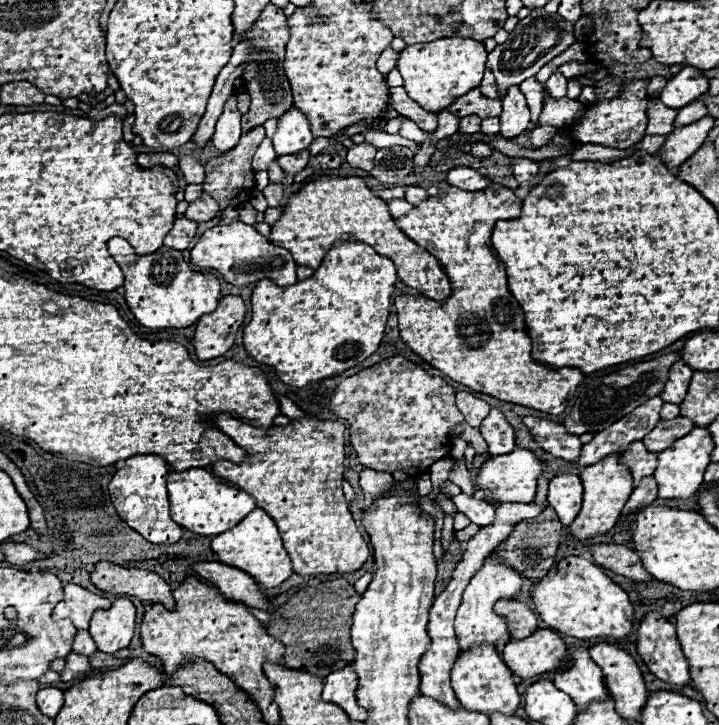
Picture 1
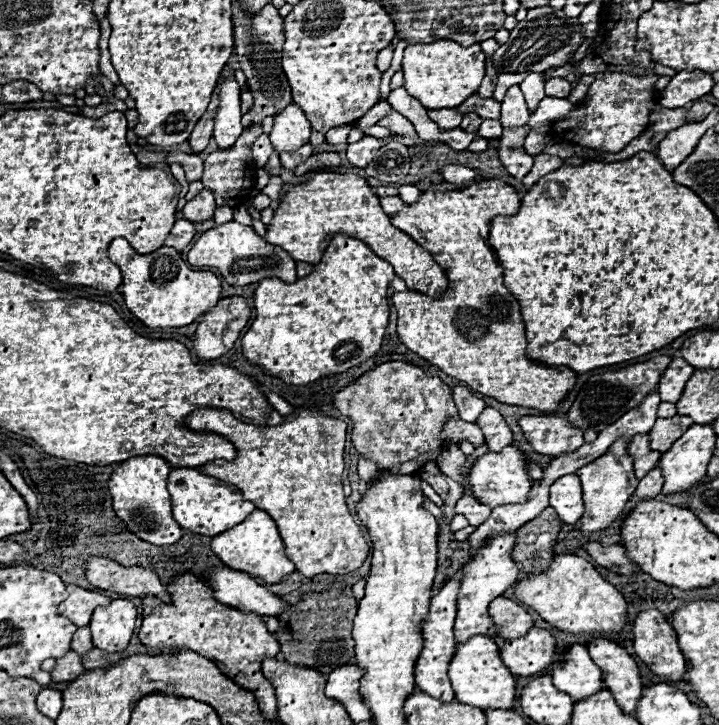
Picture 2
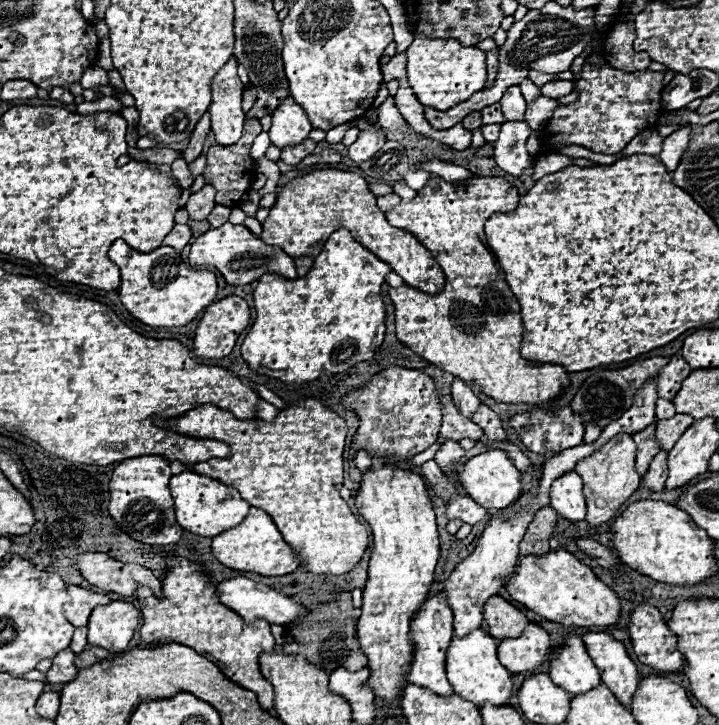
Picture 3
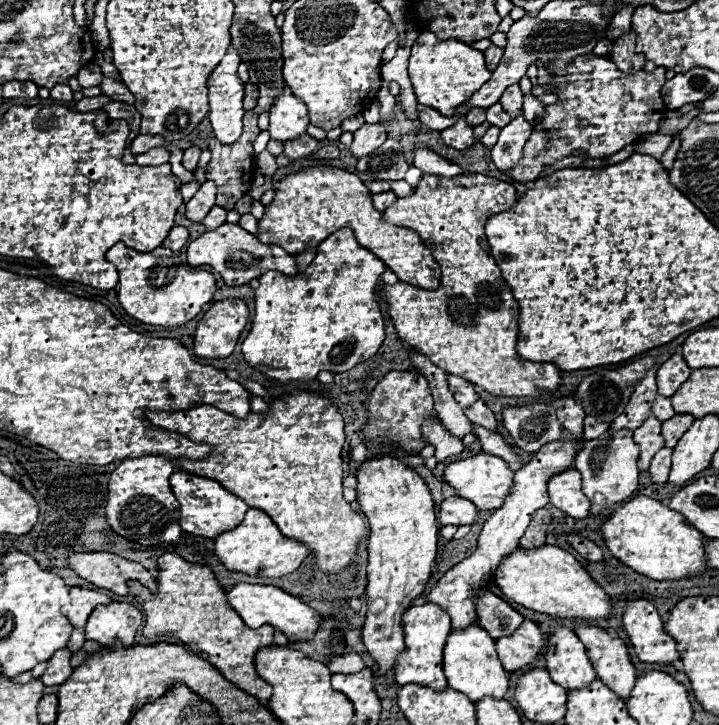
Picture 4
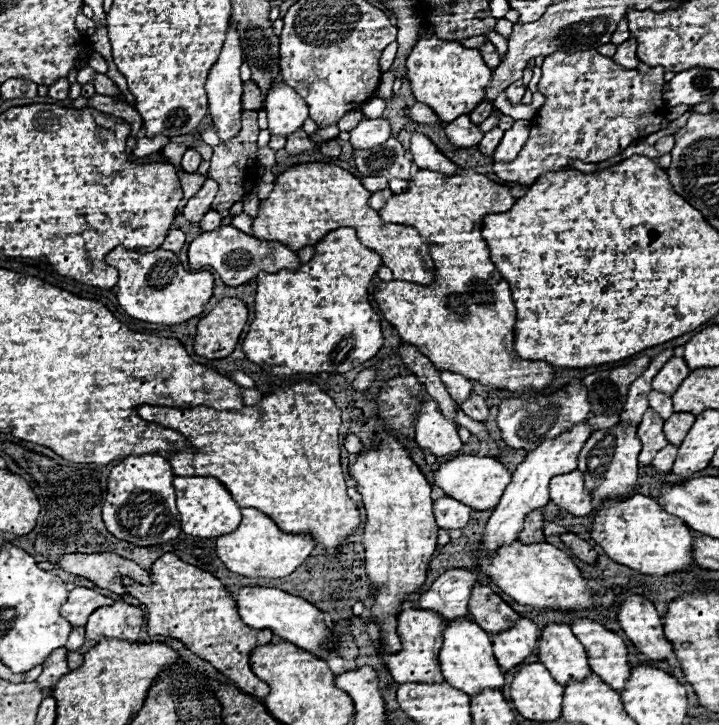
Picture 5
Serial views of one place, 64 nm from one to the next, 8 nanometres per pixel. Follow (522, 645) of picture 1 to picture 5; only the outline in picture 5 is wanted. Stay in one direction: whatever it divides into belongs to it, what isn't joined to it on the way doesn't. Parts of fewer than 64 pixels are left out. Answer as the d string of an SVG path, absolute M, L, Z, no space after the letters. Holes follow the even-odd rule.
M520 618L512 628L492 636L494 656L504 670L510 670L512 666L524 662L534 652L536 642L538 628L528 618Z

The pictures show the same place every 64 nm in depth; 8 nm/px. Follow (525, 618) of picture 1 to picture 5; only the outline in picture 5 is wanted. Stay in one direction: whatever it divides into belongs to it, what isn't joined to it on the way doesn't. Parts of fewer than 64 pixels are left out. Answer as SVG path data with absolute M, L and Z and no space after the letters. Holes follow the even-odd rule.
M476 584L470 596L470 616L476 624L480 624L488 634L498 634L520 618L498 594L492 592L490 586Z

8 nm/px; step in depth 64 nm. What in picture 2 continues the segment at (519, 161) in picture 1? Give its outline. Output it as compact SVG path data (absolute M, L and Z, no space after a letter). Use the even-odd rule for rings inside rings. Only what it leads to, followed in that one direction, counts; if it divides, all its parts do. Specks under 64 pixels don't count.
M514 128L514 130L504 130L500 136L500 146L498 146L498 158L502 166L518 180L522 180L530 168L532 168L532 156L524 152L524 138L526 138L526 128Z

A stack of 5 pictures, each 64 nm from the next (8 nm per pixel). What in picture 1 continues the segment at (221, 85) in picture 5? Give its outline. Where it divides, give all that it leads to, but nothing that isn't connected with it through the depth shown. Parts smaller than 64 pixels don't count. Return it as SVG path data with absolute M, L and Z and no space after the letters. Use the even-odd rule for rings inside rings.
M236 92L230 94L230 98L224 104L222 110L222 118L218 118L216 122L216 132L212 136L212 144L220 150L220 152L228 152L232 150L238 140L240 140L240 112L236 108Z

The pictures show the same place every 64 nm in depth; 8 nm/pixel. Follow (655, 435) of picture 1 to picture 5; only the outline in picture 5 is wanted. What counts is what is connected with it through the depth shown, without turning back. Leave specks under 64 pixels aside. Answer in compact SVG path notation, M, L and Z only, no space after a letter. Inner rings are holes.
M674 412L668 420L664 420L664 434L670 444L682 444L686 432L692 428L696 416L690 416L690 412Z

